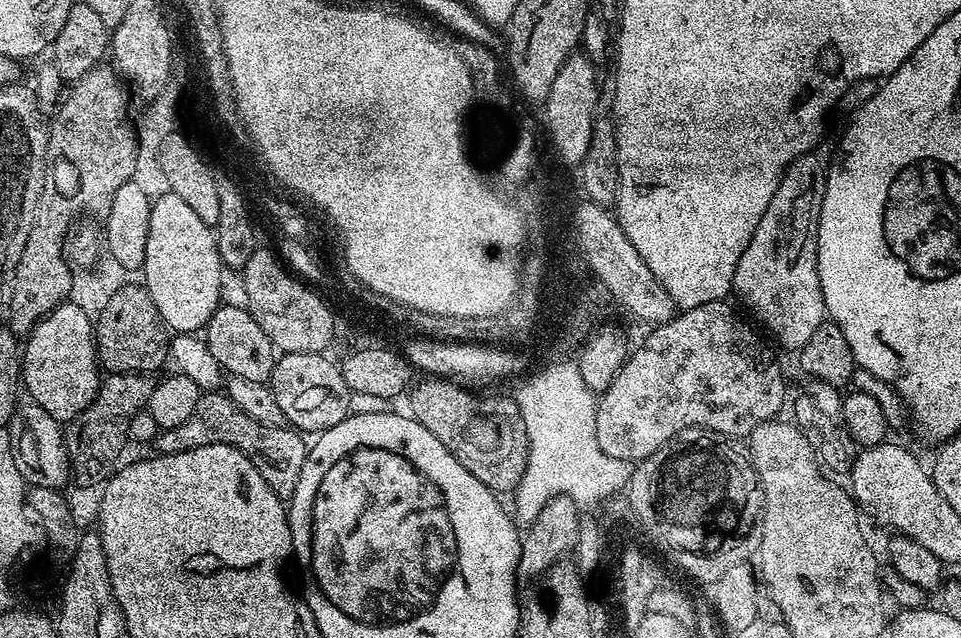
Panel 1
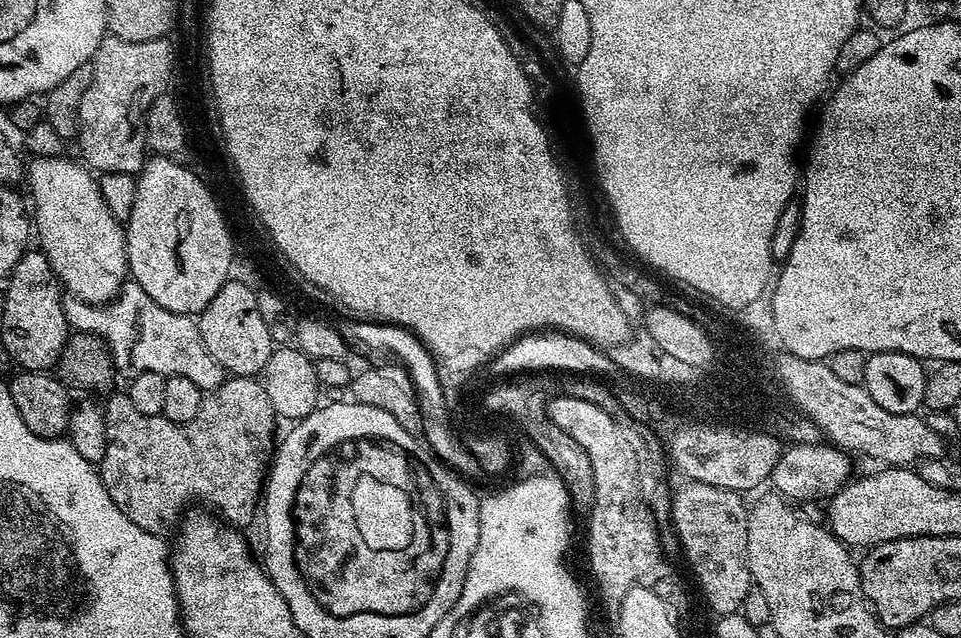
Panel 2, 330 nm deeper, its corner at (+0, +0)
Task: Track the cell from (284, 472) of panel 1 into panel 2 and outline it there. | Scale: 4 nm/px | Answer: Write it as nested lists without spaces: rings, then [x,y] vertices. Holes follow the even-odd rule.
[[[229,375],[218,387],[205,391],[198,414],[185,424],[170,422],[162,414],[141,414],[134,402],[130,402],[127,391],[115,392],[102,404],[106,422],[106,454],[100,460],[98,471],[110,498],[114,498],[114,506],[118,506],[134,526],[142,526],[142,530],[157,534],[171,533],[185,511],[183,508],[191,500],[209,504],[213,508],[209,509],[225,525],[240,530],[257,519],[266,483],[266,465],[274,448],[272,435],[278,425],[274,406],[270,406],[270,398],[266,398],[264,385],[257,377]]]

